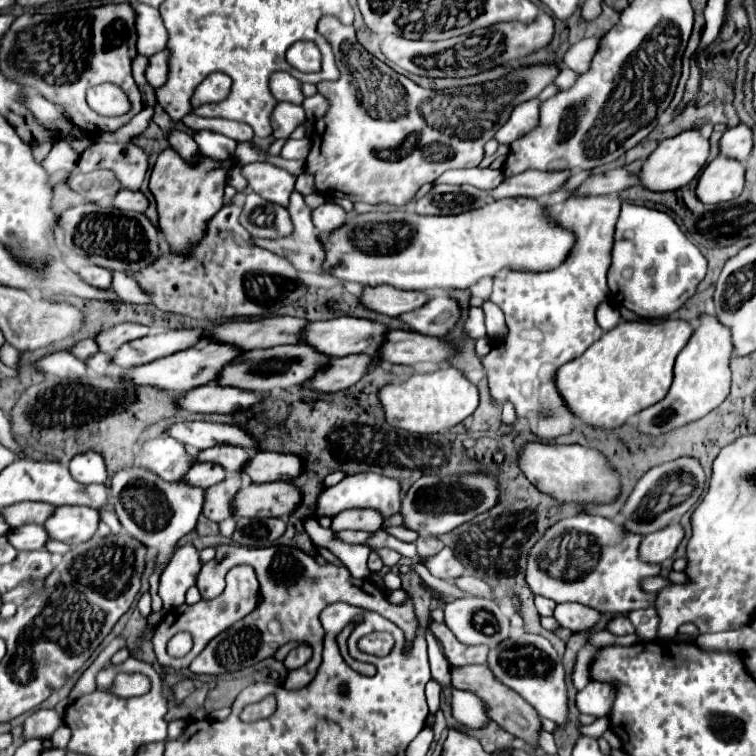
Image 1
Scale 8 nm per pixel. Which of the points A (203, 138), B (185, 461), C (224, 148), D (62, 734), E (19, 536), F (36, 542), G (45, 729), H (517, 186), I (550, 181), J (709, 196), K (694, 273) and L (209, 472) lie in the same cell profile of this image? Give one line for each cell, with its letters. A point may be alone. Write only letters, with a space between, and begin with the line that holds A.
A C
B
D
E F
G
H I
J
K
L

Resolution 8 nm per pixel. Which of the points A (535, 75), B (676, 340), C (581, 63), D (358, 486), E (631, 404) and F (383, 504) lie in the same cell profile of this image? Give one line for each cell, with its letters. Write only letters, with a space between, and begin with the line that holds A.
A
B E
C
D F

